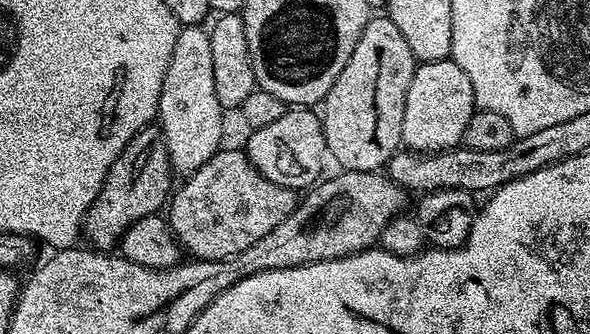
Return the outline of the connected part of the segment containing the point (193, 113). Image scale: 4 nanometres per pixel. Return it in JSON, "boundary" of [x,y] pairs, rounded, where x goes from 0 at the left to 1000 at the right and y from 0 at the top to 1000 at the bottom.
{"boundary":[[[346,78],[307,81],[295,126],[295,162],[288,162],[288,198],[281,198],[281,234],[275,246],[268,380],[278,404],[281,449],[288,461],[293,518],[324,521],[339,506],[363,458],[375,452],[373,416],[380,407],[380,347],[383,326],[369,305],[363,281],[363,186],[356,165],[354,87]]]}

